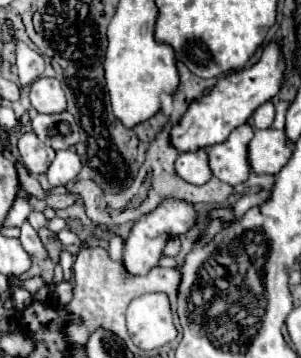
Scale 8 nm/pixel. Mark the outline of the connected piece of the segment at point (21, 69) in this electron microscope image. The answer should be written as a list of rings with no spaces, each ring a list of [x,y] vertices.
[[[16,42],[16,66],[18,66],[18,74],[20,74],[20,82],[22,86],[32,84],[36,78],[42,76],[44,72],[44,60],[38,52],[34,52],[32,48],[28,48],[22,42]]]

